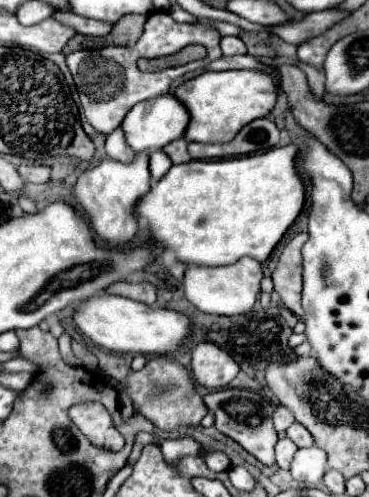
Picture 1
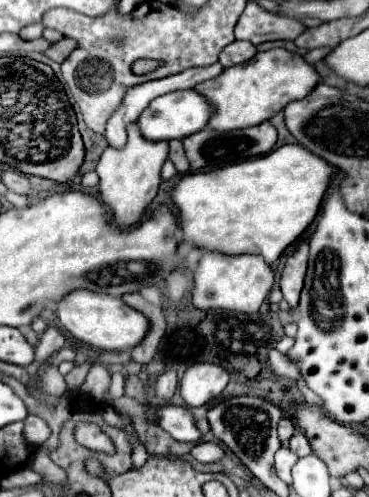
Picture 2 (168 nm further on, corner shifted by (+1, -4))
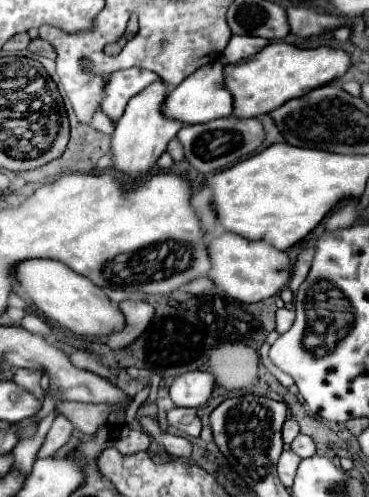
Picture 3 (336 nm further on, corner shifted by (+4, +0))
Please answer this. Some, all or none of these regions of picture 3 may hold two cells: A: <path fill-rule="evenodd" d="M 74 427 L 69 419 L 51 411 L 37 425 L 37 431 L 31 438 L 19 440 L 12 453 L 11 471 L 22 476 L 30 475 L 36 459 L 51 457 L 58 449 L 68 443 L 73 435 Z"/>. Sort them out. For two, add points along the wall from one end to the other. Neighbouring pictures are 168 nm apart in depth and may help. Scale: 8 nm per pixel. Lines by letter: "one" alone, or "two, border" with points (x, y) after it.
A: two, border (57, 413), (36, 453), (36, 458)

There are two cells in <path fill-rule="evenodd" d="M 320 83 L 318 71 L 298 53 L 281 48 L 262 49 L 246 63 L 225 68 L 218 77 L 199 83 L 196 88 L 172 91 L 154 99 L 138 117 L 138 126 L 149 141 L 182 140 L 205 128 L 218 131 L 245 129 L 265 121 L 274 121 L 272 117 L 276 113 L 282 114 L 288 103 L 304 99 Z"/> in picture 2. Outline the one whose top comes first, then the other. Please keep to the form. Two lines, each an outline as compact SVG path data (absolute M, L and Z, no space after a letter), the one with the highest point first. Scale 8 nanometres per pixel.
M273 48L262 49L254 55L254 58L246 61L246 63L225 68L218 77L199 83L195 89L201 95L204 95L209 102L213 102L214 112L207 128L218 131L232 131L259 125L260 123L265 123L265 121L274 121L272 117L276 113L278 115L282 114L288 103L304 99L320 83L321 76L318 71L304 60L304 57L301 57L298 53L287 51L287 49Z
M195 88L183 89L154 99L148 108L140 114L137 121L142 135L149 141L182 140L183 137L188 137L188 135L207 128L213 112L213 102L209 102Z

